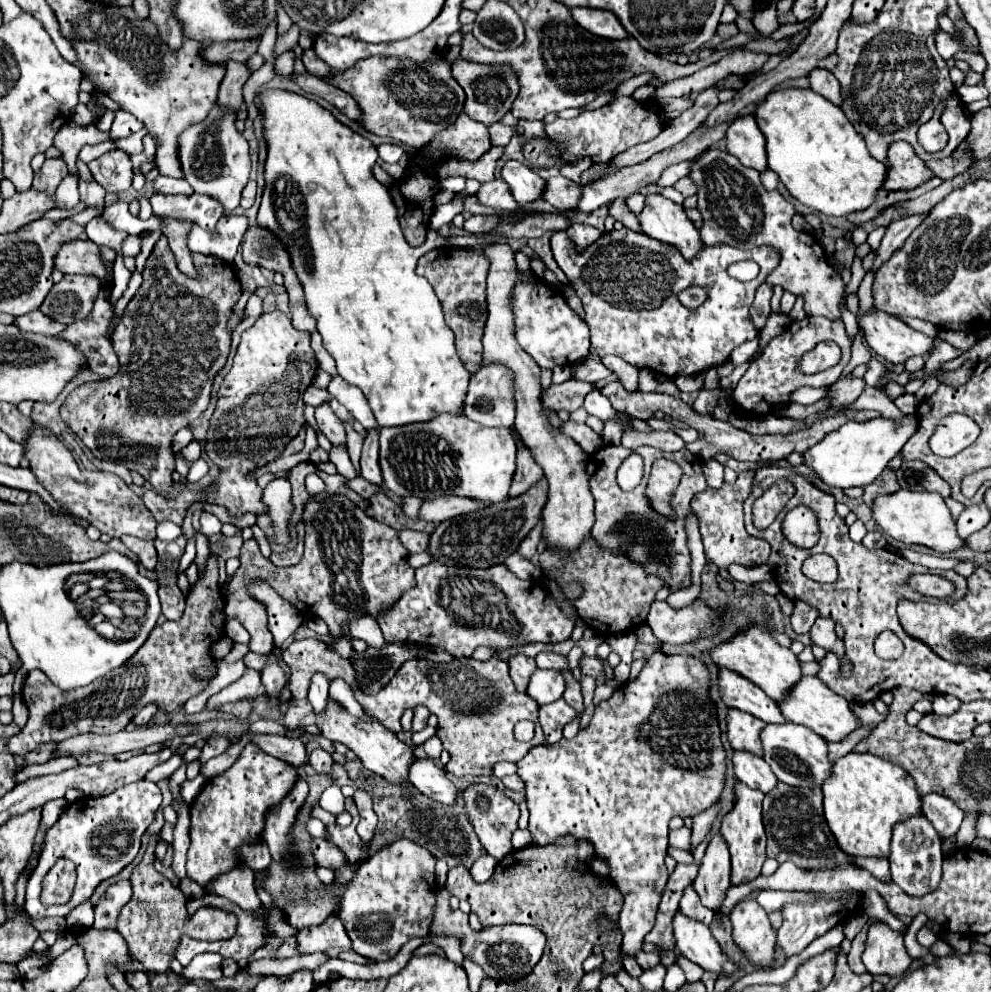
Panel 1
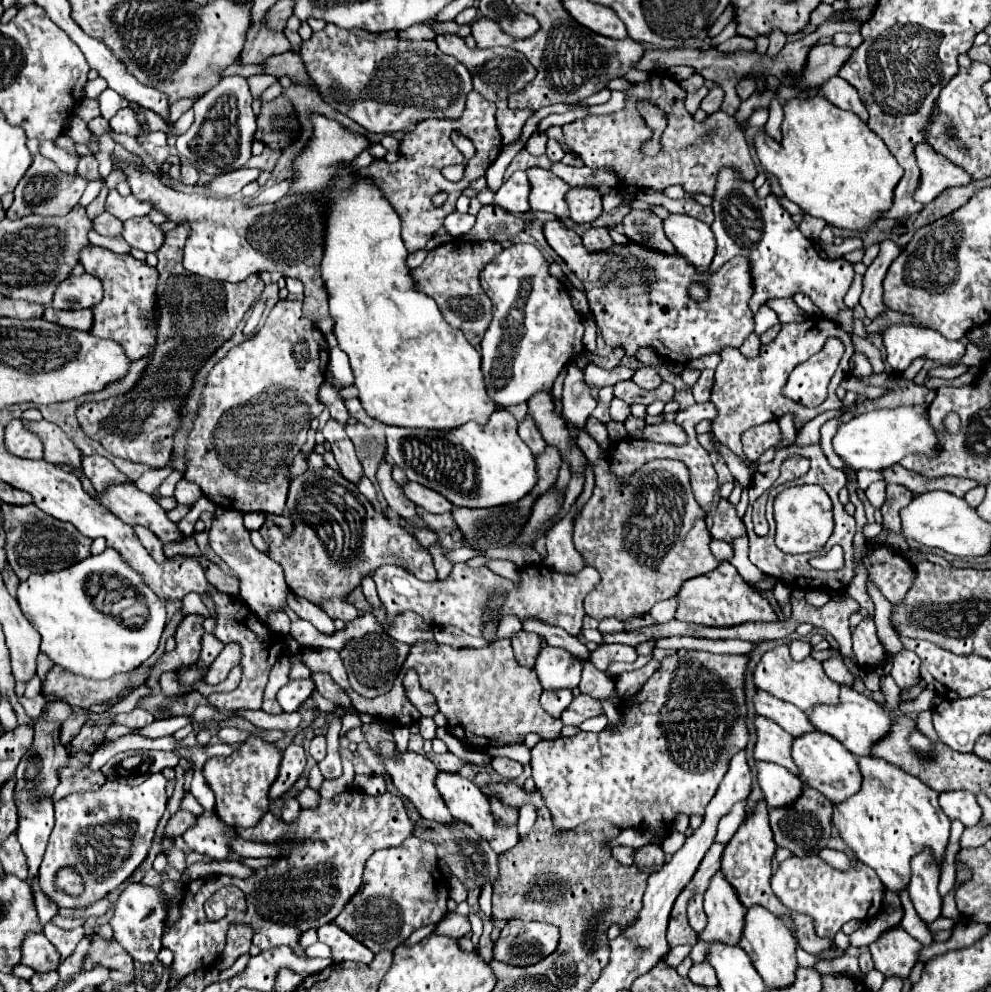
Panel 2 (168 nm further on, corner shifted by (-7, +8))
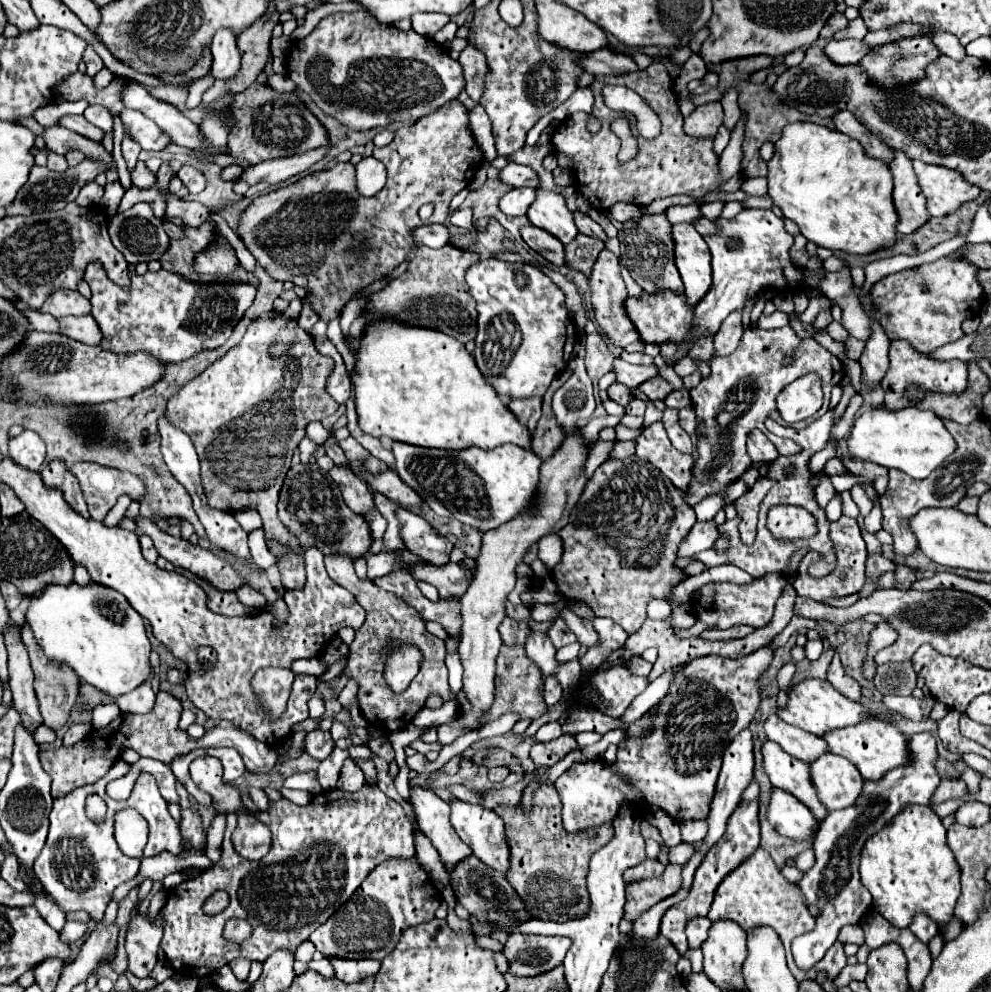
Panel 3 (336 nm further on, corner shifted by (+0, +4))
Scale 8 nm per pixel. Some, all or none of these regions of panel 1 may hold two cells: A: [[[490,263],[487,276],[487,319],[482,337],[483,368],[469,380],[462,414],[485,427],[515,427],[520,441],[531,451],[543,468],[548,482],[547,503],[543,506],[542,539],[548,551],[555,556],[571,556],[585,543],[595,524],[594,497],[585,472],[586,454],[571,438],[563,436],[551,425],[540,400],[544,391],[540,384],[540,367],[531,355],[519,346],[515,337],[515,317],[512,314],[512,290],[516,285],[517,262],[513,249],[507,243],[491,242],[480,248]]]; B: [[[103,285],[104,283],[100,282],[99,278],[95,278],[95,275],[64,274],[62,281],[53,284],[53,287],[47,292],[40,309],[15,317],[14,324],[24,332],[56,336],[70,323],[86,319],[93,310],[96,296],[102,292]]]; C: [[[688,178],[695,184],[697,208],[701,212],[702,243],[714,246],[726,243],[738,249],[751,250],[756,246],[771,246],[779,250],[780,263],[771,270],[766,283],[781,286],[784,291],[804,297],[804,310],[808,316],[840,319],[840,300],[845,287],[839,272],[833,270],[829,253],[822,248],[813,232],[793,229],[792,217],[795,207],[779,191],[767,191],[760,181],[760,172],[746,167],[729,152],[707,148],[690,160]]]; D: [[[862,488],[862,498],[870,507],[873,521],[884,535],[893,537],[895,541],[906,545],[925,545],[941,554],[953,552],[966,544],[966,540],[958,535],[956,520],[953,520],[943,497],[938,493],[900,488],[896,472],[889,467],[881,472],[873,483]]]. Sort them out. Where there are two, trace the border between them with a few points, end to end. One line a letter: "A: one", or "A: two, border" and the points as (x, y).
A: two, border (484, 364), (499, 362), (512, 372), (513, 398), (515, 403), (514, 426)
B: two, border (39, 309), (50, 318), (66, 325)
C: one
D: two, border (899, 487), (892, 492), (878, 494), (872, 500), (870, 508)

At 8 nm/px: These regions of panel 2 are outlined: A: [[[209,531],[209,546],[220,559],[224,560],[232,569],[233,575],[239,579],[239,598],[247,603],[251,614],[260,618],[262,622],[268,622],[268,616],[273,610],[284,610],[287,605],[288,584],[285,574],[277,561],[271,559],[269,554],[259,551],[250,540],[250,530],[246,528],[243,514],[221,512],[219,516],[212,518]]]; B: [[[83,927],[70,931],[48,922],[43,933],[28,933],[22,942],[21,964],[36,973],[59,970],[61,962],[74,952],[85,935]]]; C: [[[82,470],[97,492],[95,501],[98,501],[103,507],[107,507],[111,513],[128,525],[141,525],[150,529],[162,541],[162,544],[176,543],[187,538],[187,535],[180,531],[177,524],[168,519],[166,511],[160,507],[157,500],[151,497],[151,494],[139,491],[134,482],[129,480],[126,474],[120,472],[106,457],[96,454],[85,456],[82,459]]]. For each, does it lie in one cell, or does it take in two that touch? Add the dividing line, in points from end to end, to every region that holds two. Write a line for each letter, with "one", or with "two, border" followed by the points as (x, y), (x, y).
A: one
B: two, border (42, 934), (59, 953), (61, 961)
C: two, border (128, 480), (121, 483), (113, 483), (104, 491), (97, 493)

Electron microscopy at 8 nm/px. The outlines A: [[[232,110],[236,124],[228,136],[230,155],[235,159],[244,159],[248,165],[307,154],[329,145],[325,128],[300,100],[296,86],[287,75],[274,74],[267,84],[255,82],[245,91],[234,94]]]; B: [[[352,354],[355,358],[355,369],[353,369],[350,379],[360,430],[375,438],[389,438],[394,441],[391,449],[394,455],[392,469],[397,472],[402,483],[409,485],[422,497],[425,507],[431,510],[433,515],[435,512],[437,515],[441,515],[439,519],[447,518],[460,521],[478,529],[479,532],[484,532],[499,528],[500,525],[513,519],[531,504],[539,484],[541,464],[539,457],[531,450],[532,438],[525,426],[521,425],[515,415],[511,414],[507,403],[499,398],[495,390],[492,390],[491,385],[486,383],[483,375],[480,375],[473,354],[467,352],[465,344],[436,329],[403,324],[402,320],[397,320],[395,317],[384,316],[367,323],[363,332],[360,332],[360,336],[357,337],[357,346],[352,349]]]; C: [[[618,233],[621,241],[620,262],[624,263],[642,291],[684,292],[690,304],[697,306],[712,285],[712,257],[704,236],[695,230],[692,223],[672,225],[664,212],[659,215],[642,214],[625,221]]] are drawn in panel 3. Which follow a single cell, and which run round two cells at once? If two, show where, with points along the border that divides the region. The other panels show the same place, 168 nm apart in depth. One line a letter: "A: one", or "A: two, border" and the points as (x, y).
A: two, border (265, 84), (279, 92), (296, 92)
B: two, border (394, 442), (449, 449), (472, 444), (487, 449), (510, 442), (530, 450)
C: two, border (672, 225), (670, 227), (670, 235), (673, 243), (674, 263), (682, 280), (684, 291)

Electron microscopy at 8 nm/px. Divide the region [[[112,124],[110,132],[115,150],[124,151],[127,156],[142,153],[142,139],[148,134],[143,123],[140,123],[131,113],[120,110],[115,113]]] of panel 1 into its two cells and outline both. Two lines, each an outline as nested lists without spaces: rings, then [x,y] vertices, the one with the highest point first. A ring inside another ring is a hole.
[[[122,110],[115,113],[115,120],[112,124],[111,140],[129,137],[144,129],[143,123],[140,123],[134,115]]]
[[[146,128],[141,129],[141,131],[136,132],[134,135],[129,137],[114,139],[115,150],[124,151],[127,156],[133,156],[136,153],[142,153],[143,145],[142,139],[144,135],[147,135],[148,131]]]

